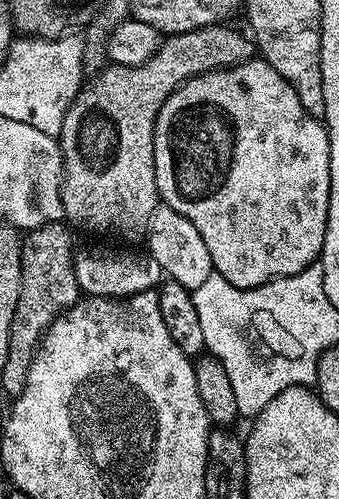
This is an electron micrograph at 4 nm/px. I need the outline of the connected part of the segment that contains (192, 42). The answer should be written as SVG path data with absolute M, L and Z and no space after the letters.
M230 24L210 25L201 27L197 31L188 33L177 33L168 36L162 45L155 49L152 57L141 65L116 65L112 64L109 68L96 79L95 85L88 84L86 88L76 97L75 102L69 107L65 115L63 132L61 134L62 154L65 162L65 172L62 175L61 194L62 212L68 222L76 221L79 225L84 225L87 229L100 229L103 233L116 233L119 237L135 237L146 230L149 219L153 215L155 206L160 204L159 188L155 182L155 124L157 115L169 95L173 95L175 89L186 83L191 77L199 77L202 73L211 73L214 69L229 69L233 65L240 65L242 61L252 60L257 53L257 45L246 32L242 33L239 29L230 29Z

